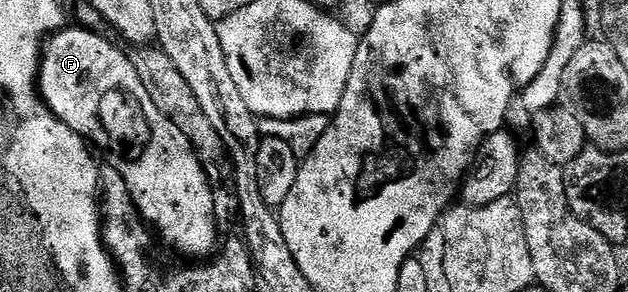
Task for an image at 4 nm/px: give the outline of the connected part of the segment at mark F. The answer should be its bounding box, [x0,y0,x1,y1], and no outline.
[38,25,220,260]

